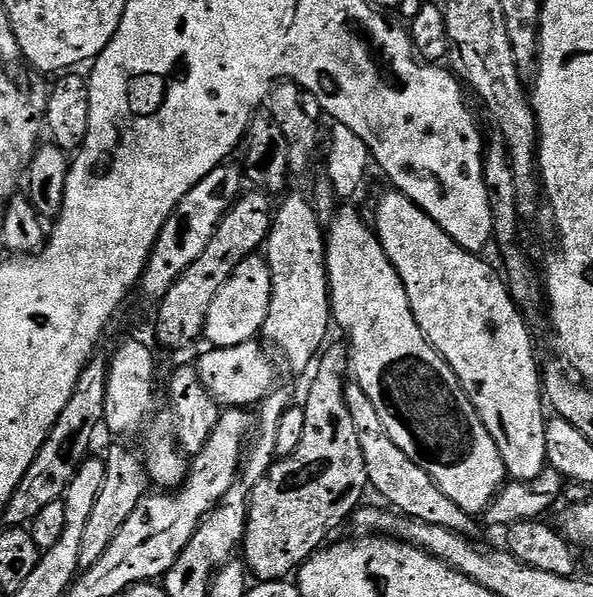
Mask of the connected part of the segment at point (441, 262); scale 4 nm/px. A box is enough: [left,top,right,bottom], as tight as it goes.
[372,189,548,482]

